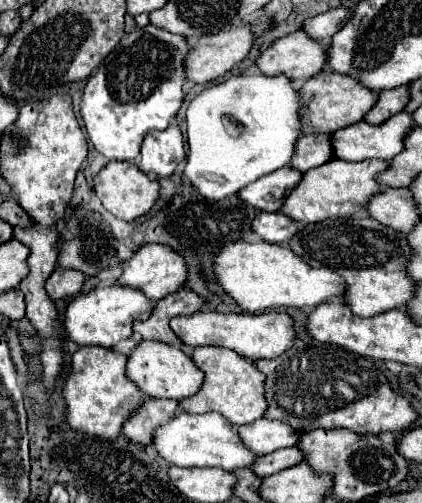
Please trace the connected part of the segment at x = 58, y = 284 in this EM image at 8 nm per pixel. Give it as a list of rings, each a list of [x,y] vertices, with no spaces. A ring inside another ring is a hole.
[[[55,268],[55,272],[49,276],[45,288],[51,300],[61,298],[73,298],[81,292],[85,284],[85,274],[79,270],[67,270],[67,268]]]

